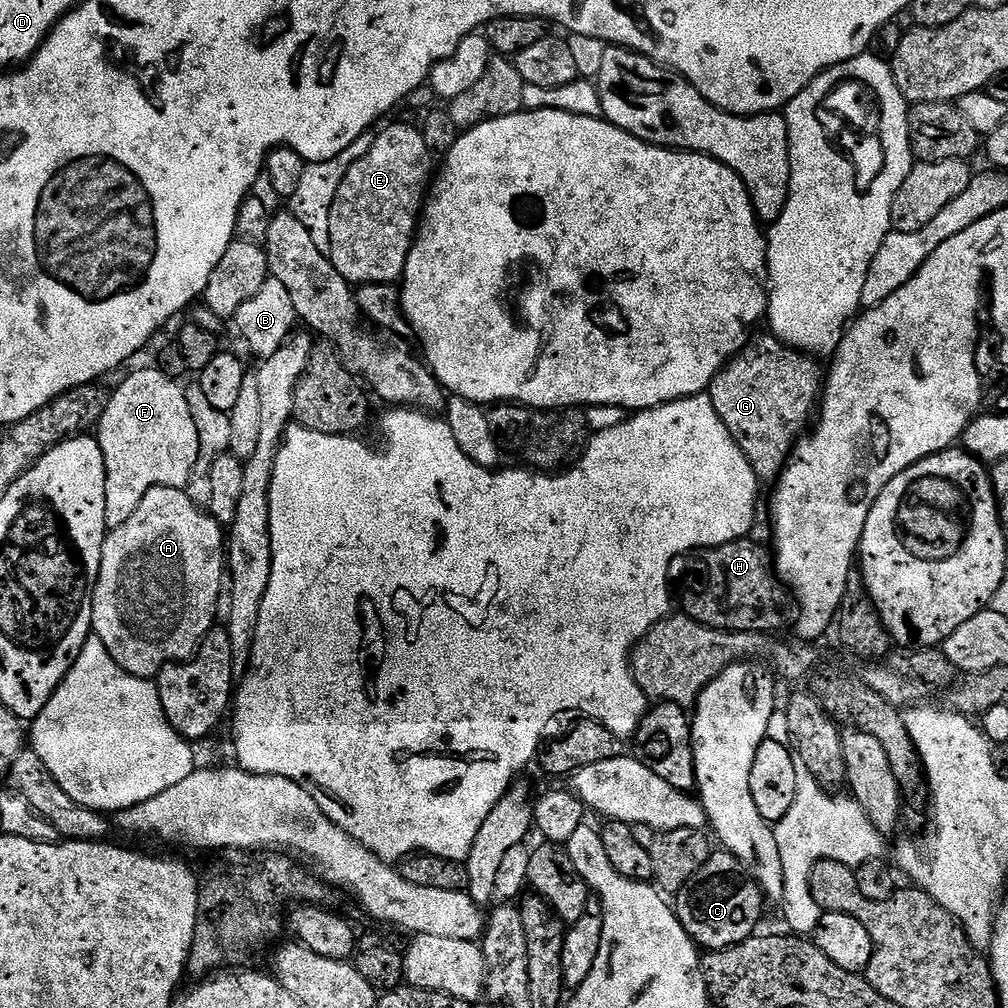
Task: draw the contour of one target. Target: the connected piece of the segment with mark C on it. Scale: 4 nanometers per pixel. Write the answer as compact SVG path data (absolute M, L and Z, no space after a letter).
M727 850L713 851L712 857L674 896L674 911L686 934L704 950L729 948L757 935L764 904L766 897L760 885L749 876L744 863Z

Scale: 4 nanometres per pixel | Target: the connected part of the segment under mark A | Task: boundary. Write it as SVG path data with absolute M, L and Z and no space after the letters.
M151 488L128 521L104 537L100 573L92 595L92 631L126 674L152 680L168 664L178 664L196 655L200 643L217 623L216 607L221 607L225 588L225 529L199 508L185 489Z

